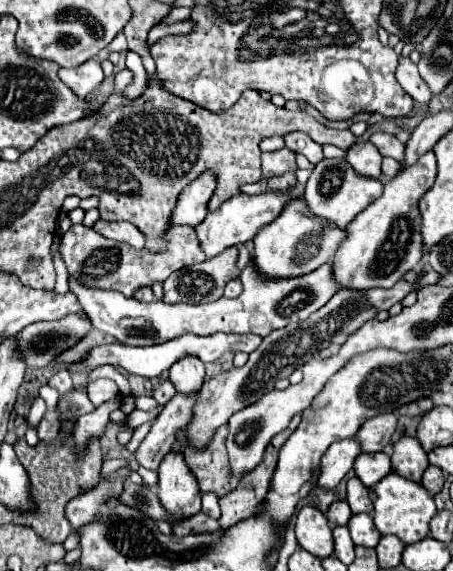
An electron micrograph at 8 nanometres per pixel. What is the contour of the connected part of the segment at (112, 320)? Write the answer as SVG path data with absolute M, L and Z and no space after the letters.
M252 257L244 271L240 273L242 279L242 293L234 299L220 297L214 303L206 305L166 305L162 301L152 303L138 303L136 299L126 299L122 293L116 291L102 291L102 289L88 289L70 279L70 291L76 293L80 305L88 313L92 325L124 345L158 345L180 337L184 333L194 335L212 335L218 331L224 333L256 333L266 337L274 329L282 329L290 323L308 319L314 311L326 305L334 293L340 291L336 283L332 283L332 263L318 267L308 275L300 275L296 279L260 279L260 271L252 267Z

